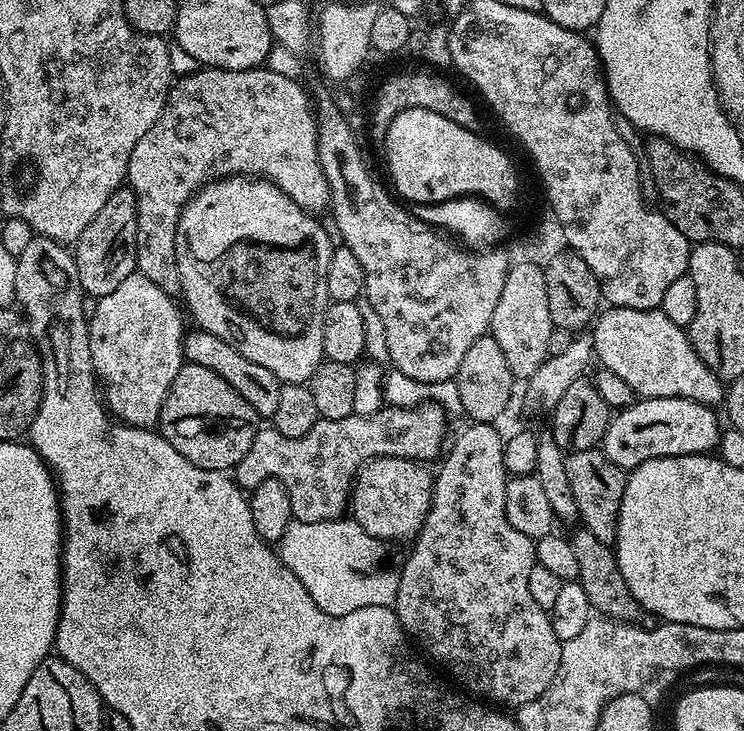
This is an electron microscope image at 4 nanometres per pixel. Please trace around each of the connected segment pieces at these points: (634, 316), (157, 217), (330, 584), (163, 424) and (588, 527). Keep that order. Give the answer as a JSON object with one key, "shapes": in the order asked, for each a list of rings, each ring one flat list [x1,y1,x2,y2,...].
{"shapes":[[[605,307,591,325,590,335,595,359,600,360,599,363,603,367,618,374,622,382,628,383,636,391,637,397,690,398,699,404,716,406,723,401,726,395,725,381,717,378,702,362,702,358,698,358,694,346,688,340,687,331,674,326,674,322,666,318,666,314,662,314,655,308,634,310,633,308]],[[204,66,196,71,200,72,186,77,185,80,177,79,175,81,174,87,168,93,168,100,164,103,164,109,158,118,158,122,154,122,154,126,150,126,150,130,146,130,146,134,142,134,142,138,138,138,138,146,134,146,134,154,130,154,128,174,126,177,127,187,131,188,133,194,136,195,136,221,138,222,138,234,136,235,136,272,141,276,150,278,150,282,154,282,154,286,158,286,158,290,169,294,176,294,180,291,180,275,178,274,178,266,176,265,177,220,189,198,194,193,200,191,205,184,217,178,243,174,253,178,263,178,270,181,271,184,278,185,305,212,320,214,323,208,325,211,329,207,326,178,322,174,322,166,318,158,318,138,316,137,316,113,314,111,314,104,310,96,304,93,304,88,300,85,301,81,299,79,283,77,282,74,275,73,274,70,267,66,247,68,246,70,226,70,225,68]],[[351,518,326,522,293,520,278,542,281,562,306,586,310,598,326,614,341,616,362,606,392,606,396,603,398,576,384,565,384,548]],[[185,362,180,365,162,402,158,431,182,458,194,462,194,466,228,472,246,458,246,450,250,450,250,442,254,442,258,431,258,417,254,406,250,406,226,378,218,378,218,374,206,370,206,366]],[[599,447,578,450,565,455,566,478,570,481,570,494,574,494,578,520,583,531,594,534,598,542,615,545,618,534,618,514,622,506,622,494,628,481,625,469,618,467]]]}

